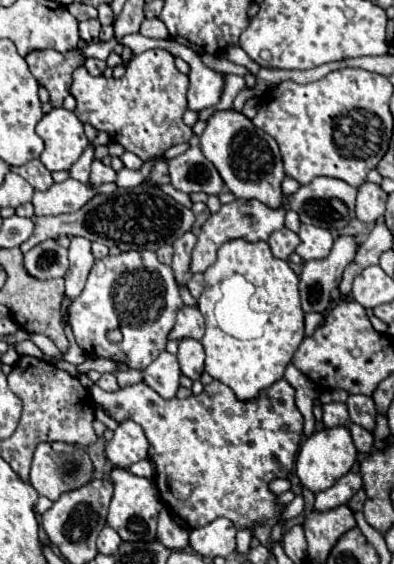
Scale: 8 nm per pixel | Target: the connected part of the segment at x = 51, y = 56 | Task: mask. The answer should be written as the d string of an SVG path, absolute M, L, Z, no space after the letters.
M33 51L33 55L25 57L33 77L49 91L51 105L61 107L63 99L69 95L71 73L75 67L83 65L81 53L69 51L65 55L57 51Z

